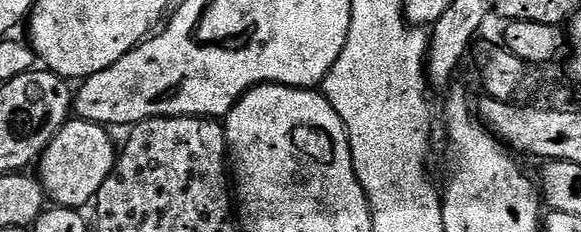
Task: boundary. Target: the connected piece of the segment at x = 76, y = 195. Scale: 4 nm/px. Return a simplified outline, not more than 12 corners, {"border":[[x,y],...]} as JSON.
{"border":[[71,120],[42,153],[49,201],[97,199],[120,154],[111,131]]}

